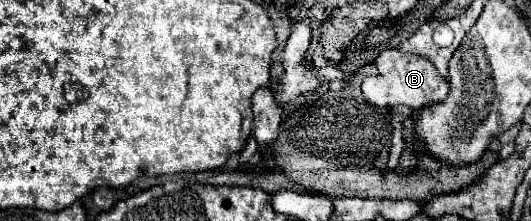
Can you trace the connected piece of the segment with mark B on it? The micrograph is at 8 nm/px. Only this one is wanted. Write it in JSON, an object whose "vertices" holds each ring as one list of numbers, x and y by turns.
{"vertices":[[383,50,375,60,379,74,366,77,361,90,367,100,371,100,375,106,390,108,397,105,404,105,412,109,420,109,429,102,443,100,449,94,447,80,433,68,433,64,427,58,415,58,415,54,403,54,399,50]]}

